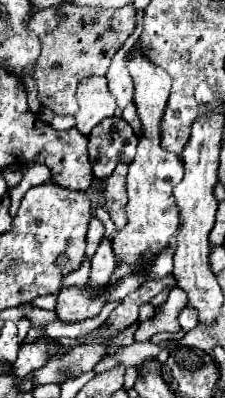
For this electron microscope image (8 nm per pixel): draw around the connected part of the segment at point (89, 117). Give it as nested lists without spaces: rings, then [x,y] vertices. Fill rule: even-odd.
[[[106,76],[84,78],[78,84],[76,100],[78,100],[78,112],[74,114],[76,128],[84,136],[88,136],[92,132],[92,128],[98,126],[104,118],[114,116],[114,112],[118,108],[116,98],[108,90]]]

